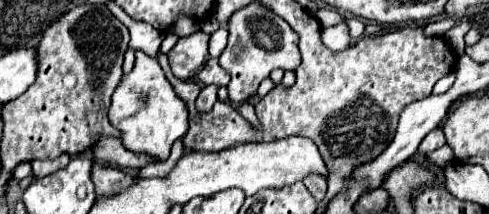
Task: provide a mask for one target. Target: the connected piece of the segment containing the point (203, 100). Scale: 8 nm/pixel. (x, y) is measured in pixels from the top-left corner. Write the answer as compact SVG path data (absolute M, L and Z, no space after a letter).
M205 86L197 98L197 110L211 112L215 102L217 102L217 86Z

